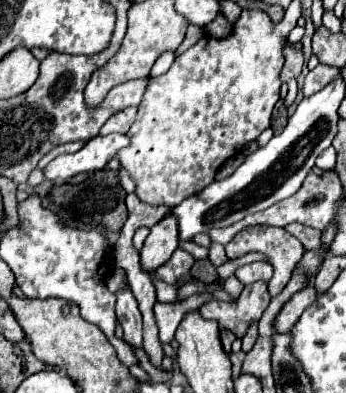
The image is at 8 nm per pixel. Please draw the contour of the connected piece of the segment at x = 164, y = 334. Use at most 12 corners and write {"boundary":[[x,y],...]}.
{"boundary":[[192,295],[182,303],[154,303],[162,343],[174,340],[186,311],[210,301]]}

